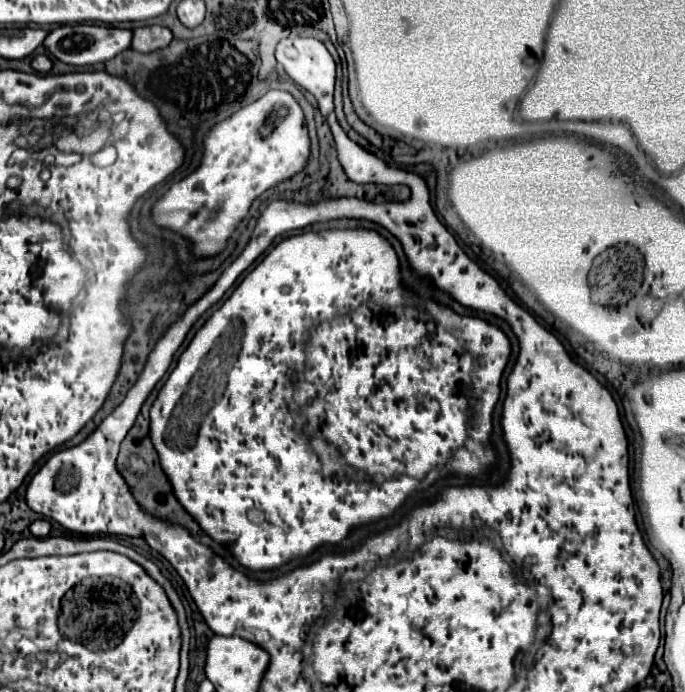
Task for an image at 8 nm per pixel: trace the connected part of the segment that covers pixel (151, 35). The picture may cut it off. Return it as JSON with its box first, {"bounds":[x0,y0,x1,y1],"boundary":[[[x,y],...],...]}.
{"bounds":[131,26,173,52],"boundary":[[[143,26],[143,28],[133,28],[133,40],[131,40],[131,50],[137,52],[153,52],[169,46],[173,40],[173,34],[165,26]]]}

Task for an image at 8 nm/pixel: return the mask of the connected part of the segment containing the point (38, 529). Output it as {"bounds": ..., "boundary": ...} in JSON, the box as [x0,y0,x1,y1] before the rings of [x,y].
{"bounds":[29,520,51,538],"boundary":[[[35,520],[35,522],[29,526],[29,530],[31,530],[31,534],[33,534],[35,538],[45,538],[45,536],[49,536],[51,524],[49,524],[47,520]]]}

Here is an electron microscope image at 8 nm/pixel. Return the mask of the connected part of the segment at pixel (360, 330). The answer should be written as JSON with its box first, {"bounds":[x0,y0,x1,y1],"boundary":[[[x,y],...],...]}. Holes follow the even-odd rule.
{"bounds":[151,228,511,570],"boundary":[[[357,228],[357,230],[323,230],[323,232],[305,232],[305,234],[299,234],[299,236],[291,236],[291,238],[285,238],[285,240],[281,240],[257,266],[255,266],[255,270],[251,272],[251,274],[247,274],[245,276],[245,280],[237,286],[237,290],[231,294],[231,298],[227,300],[227,302],[223,302],[223,306],[205,322],[205,326],[195,334],[195,338],[191,340],[191,344],[187,346],[187,350],[179,356],[179,362],[177,362],[177,368],[171,372],[171,376],[167,378],[167,382],[163,384],[163,388],[161,388],[161,392],[159,392],[159,396],[157,396],[157,400],[155,400],[155,404],[153,404],[153,408],[151,408],[151,440],[153,440],[153,444],[155,444],[155,448],[157,448],[157,452],[159,452],[159,458],[163,460],[163,470],[167,470],[167,476],[171,476],[171,484],[173,484],[173,488],[175,488],[175,496],[177,496],[177,500],[183,504],[183,508],[187,508],[187,512],[191,512],[191,516],[195,516],[195,520],[201,524],[201,528],[215,540],[215,542],[219,542],[219,544],[227,544],[227,546],[233,546],[233,556],[239,560],[239,564],[241,566],[247,566],[247,568],[251,568],[251,570],[269,570],[269,568],[277,568],[277,566],[281,566],[281,564],[285,564],[285,562],[289,562],[289,560],[293,560],[293,558],[297,558],[297,556],[305,556],[305,554],[309,554],[309,552],[313,552],[319,544],[339,544],[343,538],[347,538],[347,534],[349,534],[349,526],[359,526],[359,524],[367,524],[367,522],[373,522],[373,520],[377,520],[377,518],[381,518],[381,516],[387,516],[387,514],[393,514],[397,508],[399,508],[404,501],[413,494],[413,490],[417,490],[421,484],[419,484],[419,480],[411,480],[411,478],[423,478],[431,468],[435,468],[437,464],[445,464],[445,462],[449,462],[449,472],[453,472],[453,474],[463,474],[463,476],[467,476],[467,478],[487,478],[487,474],[489,474],[489,470],[491,470],[491,466],[495,464],[495,452],[493,452],[493,448],[489,446],[489,434],[491,434],[491,412],[493,412],[493,408],[495,408],[495,404],[497,404],[497,400],[499,400],[499,380],[501,380],[501,374],[503,374],[503,370],[505,370],[505,366],[507,366],[507,360],[509,360],[509,354],[511,354],[511,344],[509,344],[509,340],[507,340],[507,336],[499,330],[499,328],[495,328],[495,326],[491,326],[491,324],[487,324],[485,320],[481,320],[481,318],[475,318],[475,316],[459,316],[459,314],[455,314],[451,308],[443,308],[443,306],[439,306],[439,304],[435,304],[435,322],[439,322],[439,326],[443,326],[443,328],[437,328],[435,332],[429,328],[429,324],[425,322],[425,320],[415,320],[413,318],[413,310],[411,308],[407,308],[407,306],[397,306],[397,300],[403,300],[405,298],[405,288],[403,288],[403,284],[399,282],[399,266],[397,266],[397,254],[395,254],[395,250],[391,248],[391,244],[383,238],[383,236],[379,236],[377,232],[373,232],[373,230],[361,230],[361,228]],[[215,348],[215,356],[213,356],[213,360],[209,358],[209,364],[207,364],[207,354],[211,354],[211,350]],[[311,424],[315,424],[315,428],[319,428],[321,432],[323,432],[323,436],[325,438],[329,438],[335,446],[337,446],[337,450],[341,452],[341,456],[345,458],[345,462],[347,464],[351,464],[351,466],[355,466],[357,470],[361,470],[361,472],[365,472],[365,474],[369,474],[373,480],[377,480],[377,482],[383,482],[383,480],[387,480],[387,482],[383,482],[383,484],[379,484],[379,486],[375,486],[375,484],[371,484],[369,486],[369,482],[367,480],[351,480],[351,478],[343,478],[341,474],[335,474],[335,476],[325,476],[325,474],[321,474],[321,462],[319,462],[319,458],[315,456],[315,452],[313,452],[313,448],[311,448],[311,440],[309,440],[309,428],[311,428]]]}

